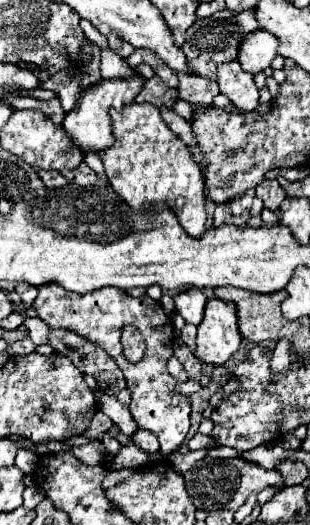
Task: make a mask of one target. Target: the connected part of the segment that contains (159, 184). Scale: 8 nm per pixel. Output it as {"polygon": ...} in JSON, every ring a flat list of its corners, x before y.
{"polygon":[[133,102,121,110,111,108,109,114,115,142,101,158,113,190,135,210,157,202,169,202,185,232,199,238,205,232,205,178,185,142,167,126,159,110,147,102]]}

